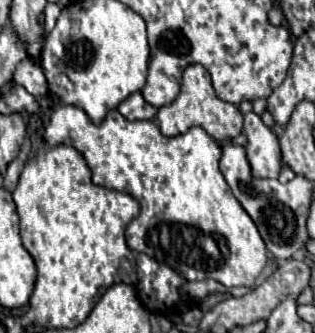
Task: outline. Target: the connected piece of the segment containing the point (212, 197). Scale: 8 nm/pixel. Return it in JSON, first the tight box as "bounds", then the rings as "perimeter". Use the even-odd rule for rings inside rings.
{"bounds":[44,106,268,288],"perimeter":[[[58,106],[52,110],[50,120],[44,126],[44,142],[48,146],[74,146],[84,156],[92,172],[92,182],[96,186],[126,192],[140,202],[138,218],[132,220],[126,228],[126,242],[132,250],[154,256],[158,262],[164,262],[172,270],[178,270],[178,274],[182,274],[186,280],[204,280],[212,276],[226,288],[254,286],[254,282],[262,274],[268,262],[264,240],[260,238],[252,218],[234,198],[218,168],[220,146],[202,128],[190,128],[186,134],[168,138],[162,136],[160,128],[154,122],[130,122],[118,110],[110,110],[106,120],[100,126],[94,126],[82,108]],[[200,232],[206,236],[204,246],[198,240]]]}

